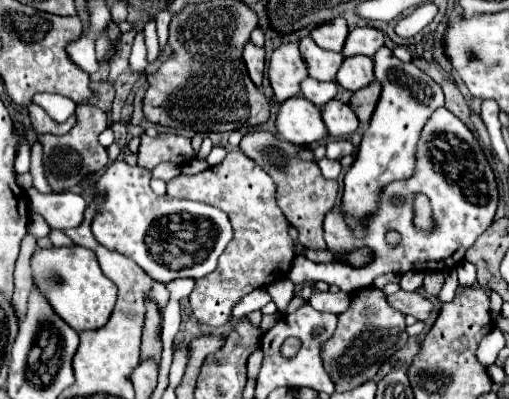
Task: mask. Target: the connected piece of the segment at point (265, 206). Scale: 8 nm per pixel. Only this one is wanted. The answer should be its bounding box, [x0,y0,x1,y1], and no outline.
[167,150,295,326]

